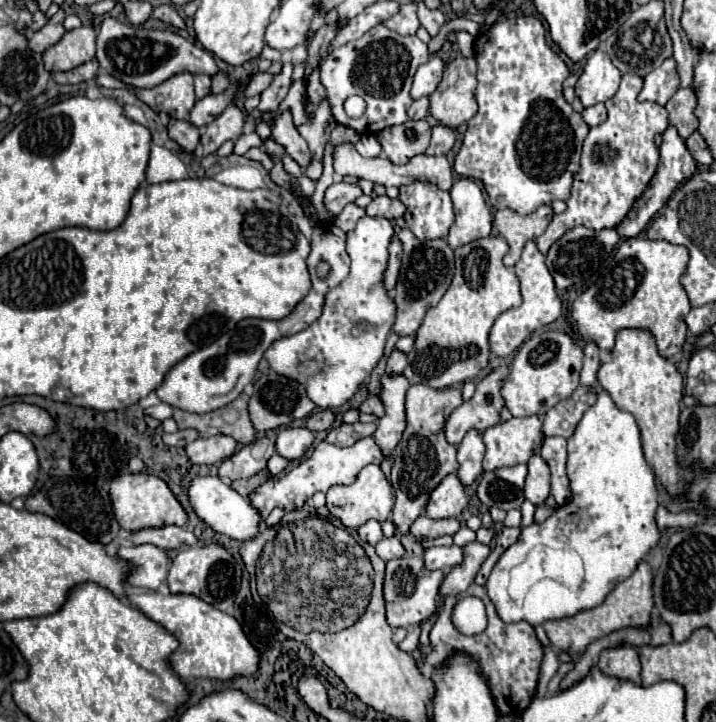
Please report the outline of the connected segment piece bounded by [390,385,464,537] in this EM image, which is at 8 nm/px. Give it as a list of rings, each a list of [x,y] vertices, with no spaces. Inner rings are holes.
[[[412,385],[406,395],[406,431],[392,453],[392,475],[390,483],[394,487],[396,505],[392,509],[392,523],[398,535],[410,537],[410,525],[416,517],[426,511],[426,503],[430,499],[430,491],[442,483],[442,479],[454,471],[458,471],[456,447],[446,443],[444,425],[450,413],[464,403],[462,391],[458,387],[450,389],[432,389],[426,385]]]

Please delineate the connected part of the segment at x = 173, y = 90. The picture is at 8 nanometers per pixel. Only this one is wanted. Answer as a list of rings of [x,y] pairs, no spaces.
[[[178,73],[152,89],[134,91],[154,111],[166,111],[174,119],[188,119],[188,113],[196,103],[192,73]]]

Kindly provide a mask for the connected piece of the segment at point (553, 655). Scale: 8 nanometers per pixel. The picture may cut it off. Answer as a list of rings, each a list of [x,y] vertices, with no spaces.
[[[544,647],[544,661],[540,667],[540,679],[538,679],[538,695],[546,693],[546,685],[552,679],[552,675],[558,671],[558,653],[552,647]]]

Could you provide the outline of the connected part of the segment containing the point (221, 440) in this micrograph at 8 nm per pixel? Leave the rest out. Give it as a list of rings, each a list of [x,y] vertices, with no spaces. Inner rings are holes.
[[[214,435],[214,437],[198,437],[196,441],[186,445],[188,459],[196,465],[214,465],[224,461],[236,451],[236,441],[228,435]]]

